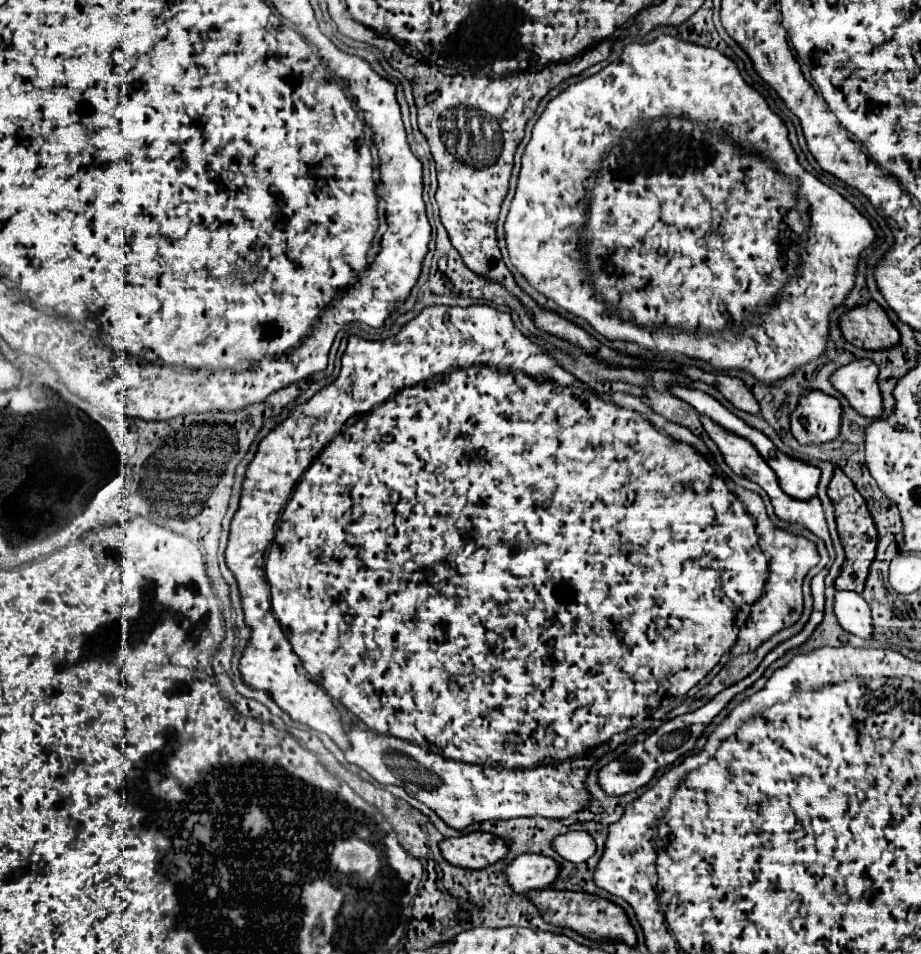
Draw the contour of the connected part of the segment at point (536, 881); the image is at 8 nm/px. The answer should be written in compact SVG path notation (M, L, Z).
M522 854L506 868L508 884L522 894L548 888L556 880L558 872L558 862L542 854Z

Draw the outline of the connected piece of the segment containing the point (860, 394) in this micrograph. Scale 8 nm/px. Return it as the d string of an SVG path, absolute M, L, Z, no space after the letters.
M854 360L832 374L832 384L846 396L850 406L868 418L882 416L882 396L878 388L878 366L872 360Z

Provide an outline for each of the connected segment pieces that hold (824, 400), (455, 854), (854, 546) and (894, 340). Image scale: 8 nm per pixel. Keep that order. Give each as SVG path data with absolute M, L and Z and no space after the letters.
M820 390L808 392L792 412L792 436L800 444L824 444L840 434L842 406L838 398Z
M470 832L458 838L446 838L440 844L442 856L460 868L480 870L506 858L508 844L490 832Z
M842 470L834 472L834 478L828 486L828 496L836 508L836 524L838 524L838 534L840 534L842 546L848 546L848 554L846 554L840 576L836 578L836 584L840 584L840 590L854 590L860 594L864 590L868 568L874 560L874 552L876 552L876 544L878 544L878 532L876 532L874 520L872 520L872 516L864 504L864 498L858 494L852 480Z
M874 300L868 304L852 308L842 316L840 328L844 338L858 348L876 350L876 348L894 348L900 344L900 334L890 322L888 314Z

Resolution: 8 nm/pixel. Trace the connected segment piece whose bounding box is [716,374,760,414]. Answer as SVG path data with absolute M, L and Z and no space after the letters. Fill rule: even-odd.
M718 374L716 380L718 380L716 388L736 408L740 408L744 412L750 412L750 414L758 414L760 412L760 406L756 402L756 398L752 396L752 392L746 388L746 384L742 380L732 378L732 376L724 376L724 374Z

